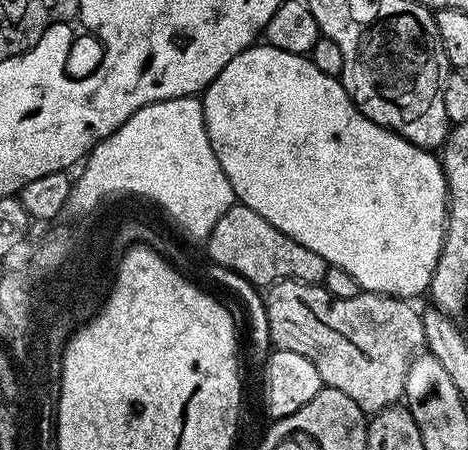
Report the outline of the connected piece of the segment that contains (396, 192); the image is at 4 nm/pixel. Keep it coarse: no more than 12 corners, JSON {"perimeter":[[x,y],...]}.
{"perimeter":[[266,42],[202,93],[236,201],[428,291],[440,157]]}

